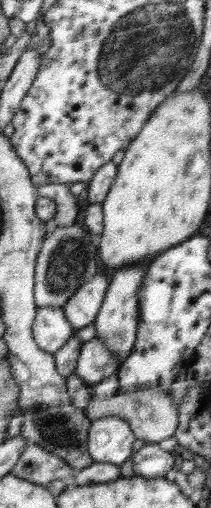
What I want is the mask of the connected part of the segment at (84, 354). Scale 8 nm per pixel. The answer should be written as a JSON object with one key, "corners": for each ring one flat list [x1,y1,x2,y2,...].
{"corners":[[94,338,80,347,74,374,86,385,94,386,116,374,120,366,120,358,116,358,102,340]]}

